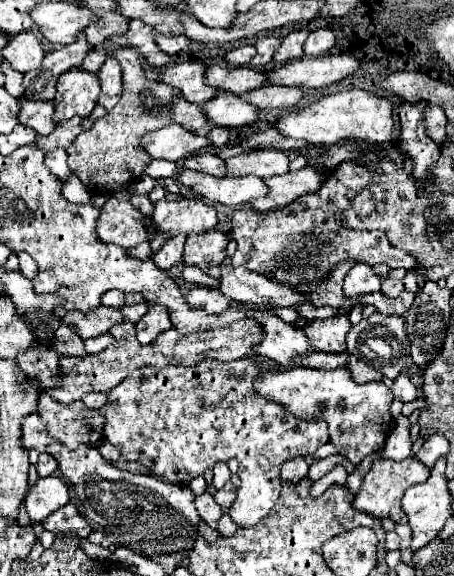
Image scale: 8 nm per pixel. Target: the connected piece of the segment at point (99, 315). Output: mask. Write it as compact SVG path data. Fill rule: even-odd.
M98 306L96 310L90 310L86 314L84 312L68 312L60 322L74 326L78 330L78 334L86 340L86 338L106 334L114 324L126 322L126 318L122 316L120 310L114 310L108 306Z

